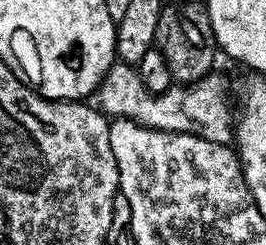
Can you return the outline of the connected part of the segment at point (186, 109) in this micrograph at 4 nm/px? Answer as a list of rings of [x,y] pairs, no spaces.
[[[114,63],[101,78],[95,101],[101,112],[113,119],[125,117],[137,125],[146,125],[148,129],[195,135],[216,145],[229,145],[231,141],[229,97],[217,75],[199,79],[193,85],[175,83],[167,91],[152,93],[143,87],[143,79],[134,66]]]

